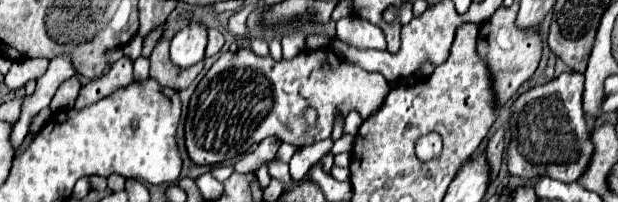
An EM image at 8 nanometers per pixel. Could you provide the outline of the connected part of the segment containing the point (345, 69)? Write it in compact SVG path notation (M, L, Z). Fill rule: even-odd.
M240 48L234 54L224 52L212 64L212 68L204 74L204 78L198 82L190 98L186 124L184 124L186 152L196 166L216 166L224 160L232 160L238 154L248 152L254 144L260 144L268 136L274 136L296 148L310 146L314 142L330 138L338 114L346 118L352 110L356 110L360 118L366 120L384 104L388 90L390 86L382 74L368 72L358 64L352 64L340 58L332 48L302 50L292 60L280 60L280 62L272 60L272 56L256 56L250 48ZM308 106L316 108L316 114L318 114L314 126L306 124L302 118Z

